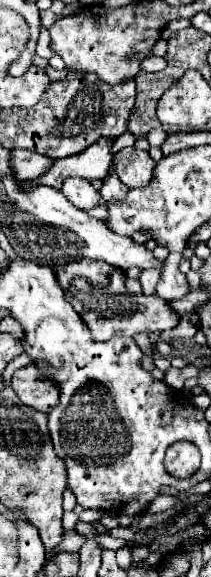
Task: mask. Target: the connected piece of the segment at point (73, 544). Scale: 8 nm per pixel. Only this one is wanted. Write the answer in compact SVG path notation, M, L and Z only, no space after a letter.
M72 531L71 535L64 535L62 540L62 544L58 546L58 548L54 548L50 554L48 554L48 558L52 556L52 554L58 554L58 552L78 552L80 550L80 546L82 546L82 542L86 541L86 537L77 533L76 531Z

